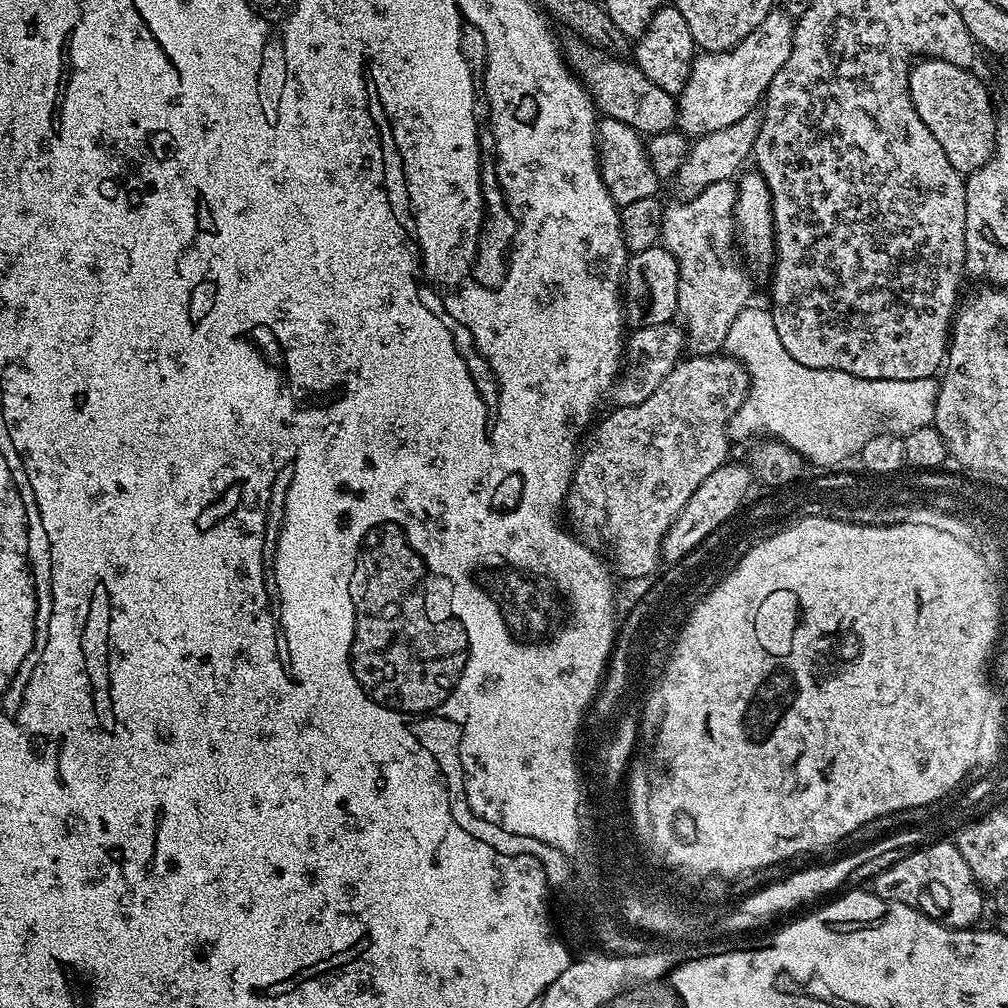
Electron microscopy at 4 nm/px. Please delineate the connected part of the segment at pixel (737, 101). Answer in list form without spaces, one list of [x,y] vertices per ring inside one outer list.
[[[774,10],[738,46],[728,52],[700,52],[692,61],[692,73],[681,90],[676,106],[676,128],[689,138],[726,130],[752,112],[763,99],[774,74],[786,66],[792,49],[793,17],[782,10]]]

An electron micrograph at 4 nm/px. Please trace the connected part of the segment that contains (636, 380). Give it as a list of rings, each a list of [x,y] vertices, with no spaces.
[[[679,323],[659,324],[637,328],[627,337],[622,357],[622,367],[616,383],[610,389],[611,403],[618,408],[638,406],[638,402],[646,402],[658,386],[662,386],[662,378],[674,370],[686,352],[686,337]]]

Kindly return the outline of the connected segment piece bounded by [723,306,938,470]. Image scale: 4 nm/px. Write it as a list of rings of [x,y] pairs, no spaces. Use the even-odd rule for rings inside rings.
[[[767,307],[743,308],[734,318],[730,334],[726,334],[723,351],[739,360],[748,373],[748,397],[728,423],[728,439],[732,442],[748,440],[761,428],[765,437],[782,441],[809,465],[821,464],[821,469],[828,470],[831,464],[840,464],[851,456],[853,459],[883,420],[896,416],[895,427],[904,434],[913,428],[929,427],[934,421],[935,379],[867,380],[842,370],[802,366],[786,354]]]

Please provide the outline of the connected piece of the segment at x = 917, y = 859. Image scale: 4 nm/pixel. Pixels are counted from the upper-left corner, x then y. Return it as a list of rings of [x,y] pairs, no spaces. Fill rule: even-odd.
[[[937,840],[935,844],[917,847],[896,864],[873,877],[870,888],[884,900],[902,902],[951,928],[970,928],[979,925],[980,915],[984,912],[985,893],[970,874],[966,858],[962,858],[955,843],[948,840]]]

